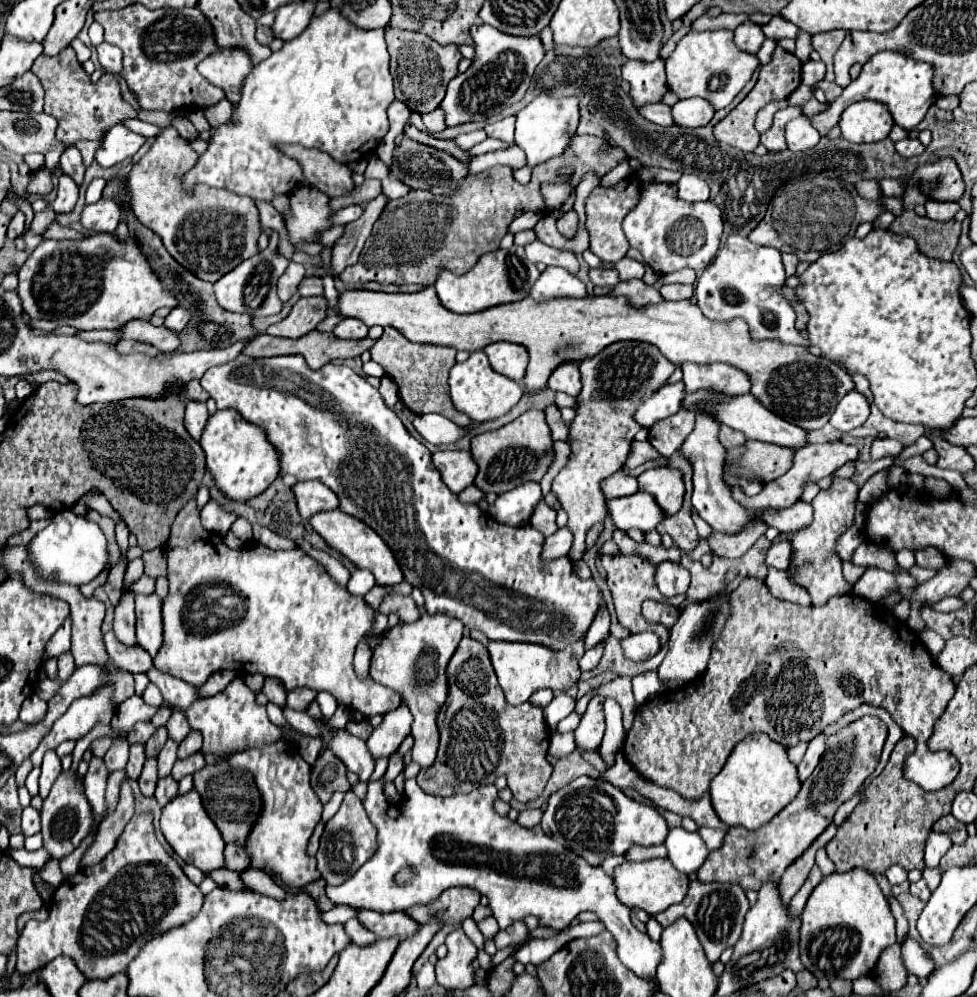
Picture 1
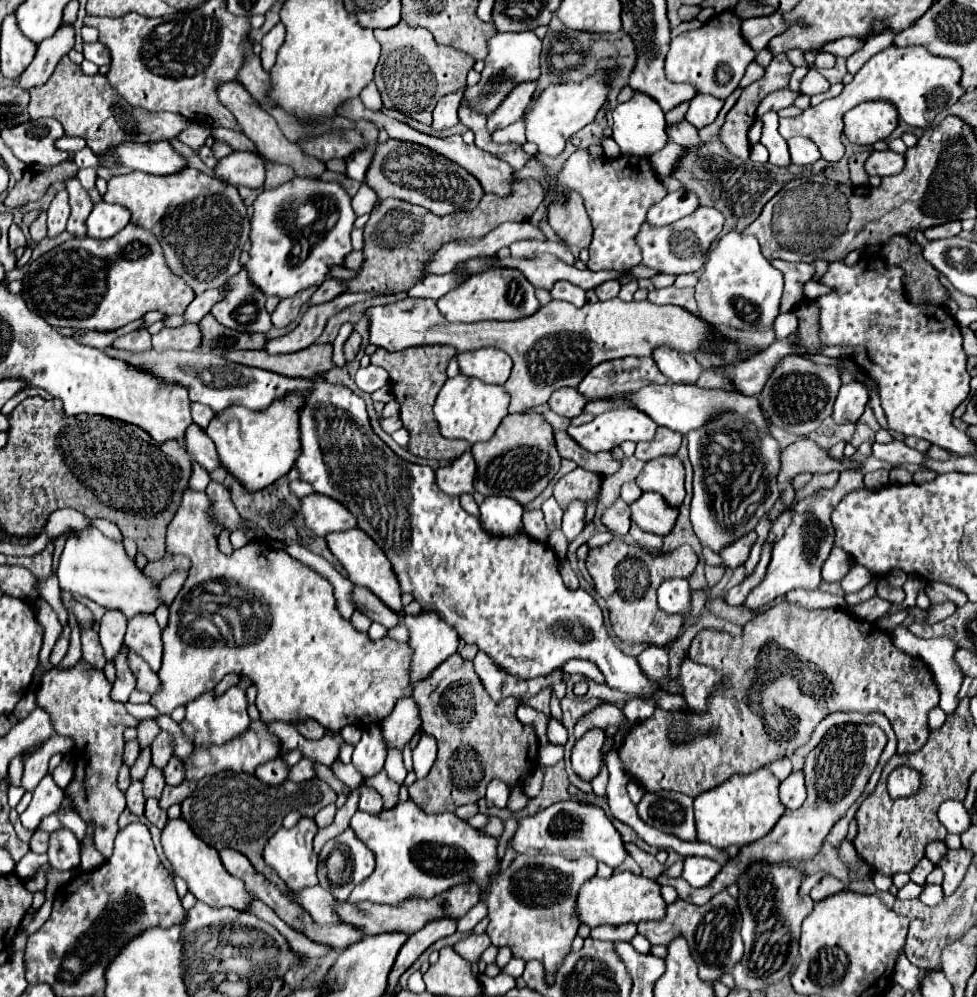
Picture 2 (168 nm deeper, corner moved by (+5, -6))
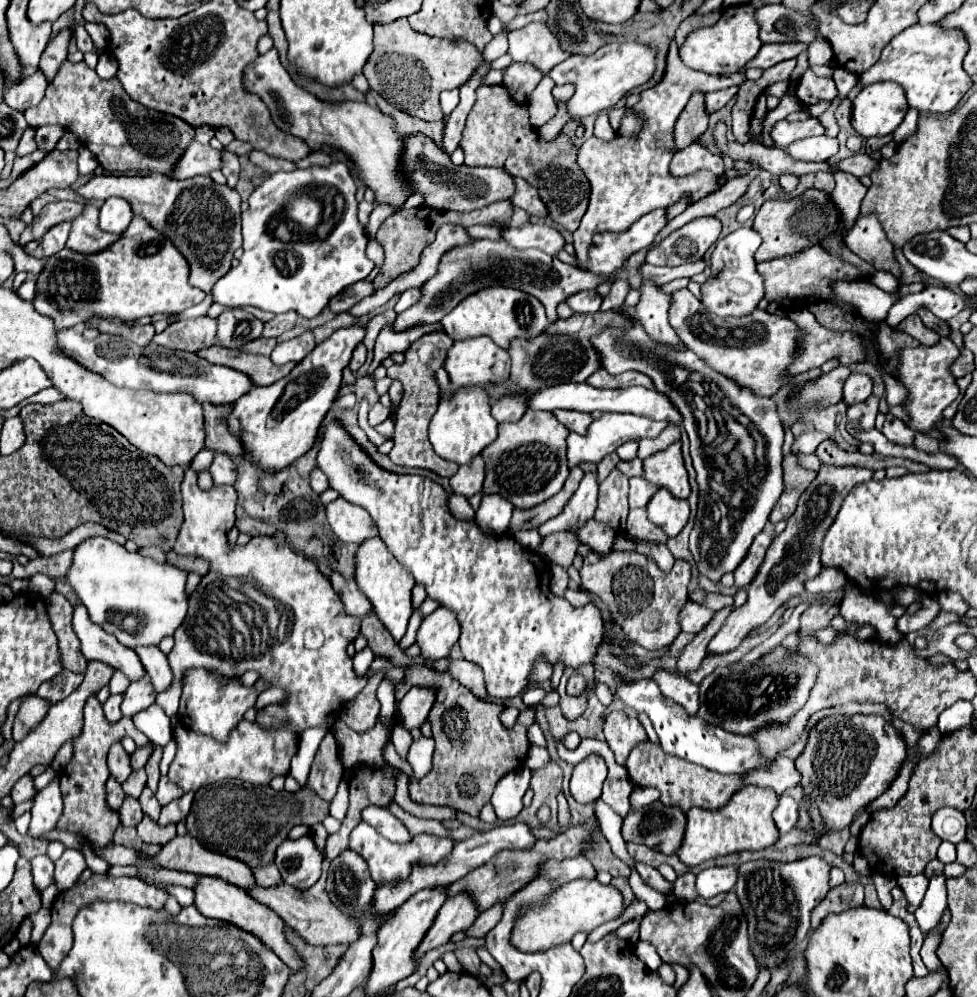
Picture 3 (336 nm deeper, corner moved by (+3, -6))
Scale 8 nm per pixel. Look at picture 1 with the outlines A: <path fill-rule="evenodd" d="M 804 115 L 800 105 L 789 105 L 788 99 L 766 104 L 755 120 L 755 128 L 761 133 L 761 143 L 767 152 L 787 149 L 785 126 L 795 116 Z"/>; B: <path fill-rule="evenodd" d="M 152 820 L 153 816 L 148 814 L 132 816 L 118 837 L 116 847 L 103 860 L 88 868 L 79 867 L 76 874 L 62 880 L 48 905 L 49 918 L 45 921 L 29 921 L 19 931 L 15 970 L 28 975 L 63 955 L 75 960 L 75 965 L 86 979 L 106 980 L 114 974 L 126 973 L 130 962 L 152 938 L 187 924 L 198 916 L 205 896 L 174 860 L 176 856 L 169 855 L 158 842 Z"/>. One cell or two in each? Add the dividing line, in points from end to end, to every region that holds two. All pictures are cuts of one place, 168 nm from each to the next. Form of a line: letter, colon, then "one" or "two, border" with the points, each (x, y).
A: two, border (789, 105), (780, 109), (773, 116), (769, 127), (761, 134)
B: one

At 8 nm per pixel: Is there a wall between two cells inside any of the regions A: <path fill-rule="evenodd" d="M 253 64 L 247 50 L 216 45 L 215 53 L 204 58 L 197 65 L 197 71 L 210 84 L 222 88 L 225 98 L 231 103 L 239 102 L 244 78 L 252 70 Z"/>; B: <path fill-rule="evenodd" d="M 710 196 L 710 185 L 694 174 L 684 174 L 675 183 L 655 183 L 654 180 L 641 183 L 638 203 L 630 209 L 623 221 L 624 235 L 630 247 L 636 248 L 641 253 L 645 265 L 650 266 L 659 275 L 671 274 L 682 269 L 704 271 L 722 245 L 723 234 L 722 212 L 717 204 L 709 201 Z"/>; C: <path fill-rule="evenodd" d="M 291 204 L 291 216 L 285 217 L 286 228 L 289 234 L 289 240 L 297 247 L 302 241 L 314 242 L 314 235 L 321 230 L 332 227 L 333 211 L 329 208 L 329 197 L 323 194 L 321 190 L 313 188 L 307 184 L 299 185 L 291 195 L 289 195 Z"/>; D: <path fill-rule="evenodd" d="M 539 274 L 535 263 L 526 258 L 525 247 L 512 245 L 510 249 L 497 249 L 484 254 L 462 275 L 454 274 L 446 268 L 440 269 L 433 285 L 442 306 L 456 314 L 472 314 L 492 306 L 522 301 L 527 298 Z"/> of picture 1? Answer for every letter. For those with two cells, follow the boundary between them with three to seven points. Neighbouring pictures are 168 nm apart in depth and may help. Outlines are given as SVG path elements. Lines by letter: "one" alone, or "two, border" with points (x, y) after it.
A: one
B: two, border (675, 183), (677, 195), (683, 200), (708, 201)
C: one
D: one

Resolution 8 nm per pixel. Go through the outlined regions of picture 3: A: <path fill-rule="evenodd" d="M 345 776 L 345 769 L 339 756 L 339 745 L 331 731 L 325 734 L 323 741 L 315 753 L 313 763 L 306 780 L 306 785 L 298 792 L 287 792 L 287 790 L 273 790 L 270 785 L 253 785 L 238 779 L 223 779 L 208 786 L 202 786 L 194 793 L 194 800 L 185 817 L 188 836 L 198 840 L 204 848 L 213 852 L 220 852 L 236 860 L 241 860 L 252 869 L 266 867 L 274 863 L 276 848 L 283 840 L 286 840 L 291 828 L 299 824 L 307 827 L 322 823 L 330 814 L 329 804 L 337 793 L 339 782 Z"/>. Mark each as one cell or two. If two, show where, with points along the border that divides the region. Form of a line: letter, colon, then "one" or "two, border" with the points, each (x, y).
A: two, border (305, 785), (313, 789), (329, 803)

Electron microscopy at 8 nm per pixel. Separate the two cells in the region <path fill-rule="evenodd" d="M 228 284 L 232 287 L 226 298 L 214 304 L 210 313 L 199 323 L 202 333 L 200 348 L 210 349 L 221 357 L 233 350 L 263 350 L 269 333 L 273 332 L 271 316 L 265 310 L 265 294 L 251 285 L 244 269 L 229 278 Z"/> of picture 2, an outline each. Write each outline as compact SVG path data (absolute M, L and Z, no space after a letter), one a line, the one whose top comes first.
M246 270L229 278L228 284L232 287L226 298L214 304L210 311L215 320L235 332L273 332L271 316L265 310L265 294L251 285Z
M210 313L199 325L202 333L200 348L210 349L221 357L233 350L263 350L270 337L266 333L242 333L225 328Z

